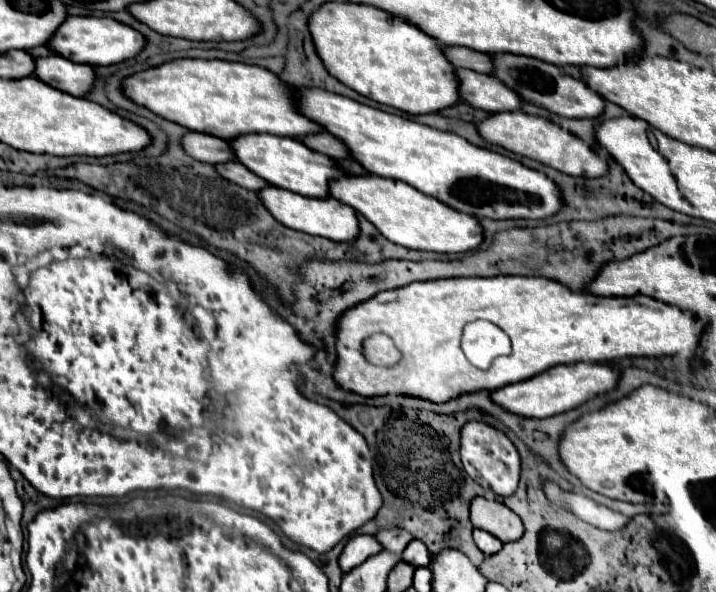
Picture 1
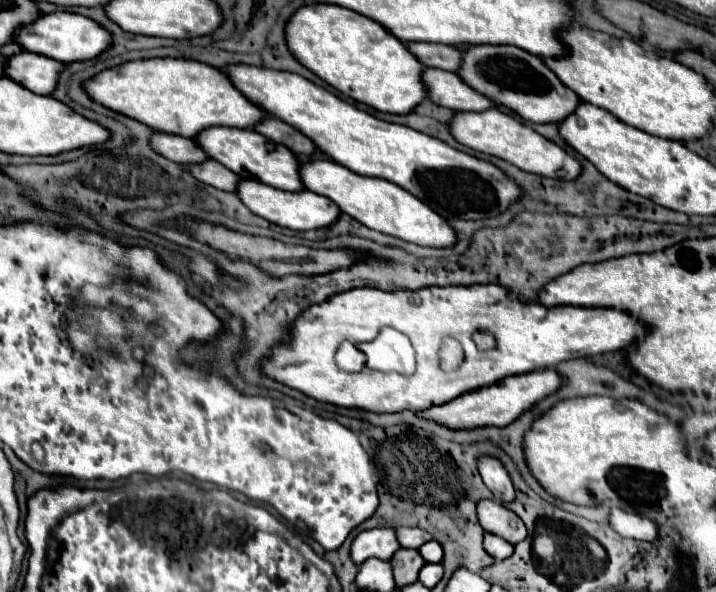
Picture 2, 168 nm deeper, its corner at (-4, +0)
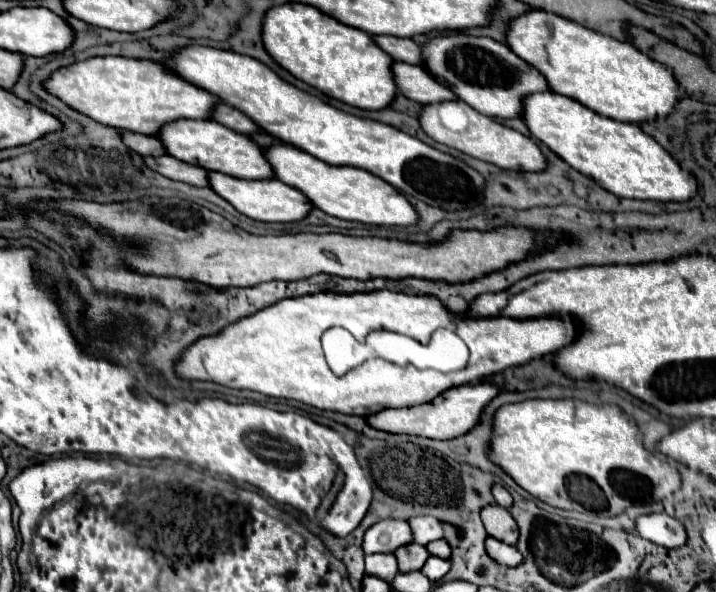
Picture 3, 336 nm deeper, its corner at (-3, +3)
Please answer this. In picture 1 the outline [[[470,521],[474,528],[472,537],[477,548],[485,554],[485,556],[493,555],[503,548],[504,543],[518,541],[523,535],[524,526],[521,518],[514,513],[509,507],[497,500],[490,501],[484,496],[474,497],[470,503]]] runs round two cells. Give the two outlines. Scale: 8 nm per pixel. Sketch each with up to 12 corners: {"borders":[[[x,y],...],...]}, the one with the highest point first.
{"borders":[[[471,500],[473,528],[503,544],[523,535],[521,518],[505,504]],[[474,528],[472,537],[485,556],[503,548],[501,540]]]}

